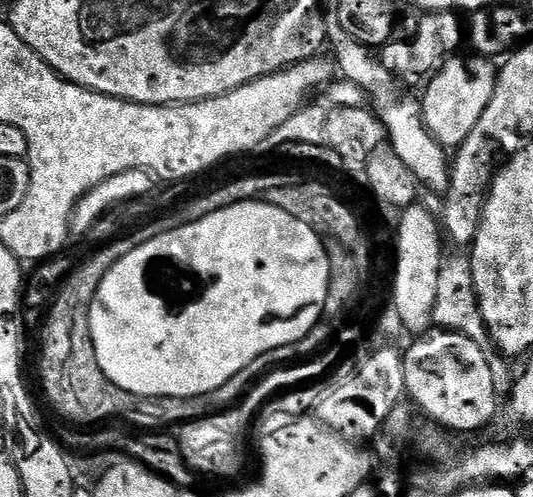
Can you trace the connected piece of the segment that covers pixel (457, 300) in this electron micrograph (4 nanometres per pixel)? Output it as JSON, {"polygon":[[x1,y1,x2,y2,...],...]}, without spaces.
{"polygon":[[446,256,440,265,437,277,437,301,434,303,432,322,436,328,455,331,458,335,469,337,469,341,476,343,483,350,485,361,489,361,489,373,493,373,496,396,510,396,513,388,513,374,511,375,511,367,507,364,510,362,498,350,492,349,491,334,487,331,476,297,476,287,473,285,472,265,466,256]]}

